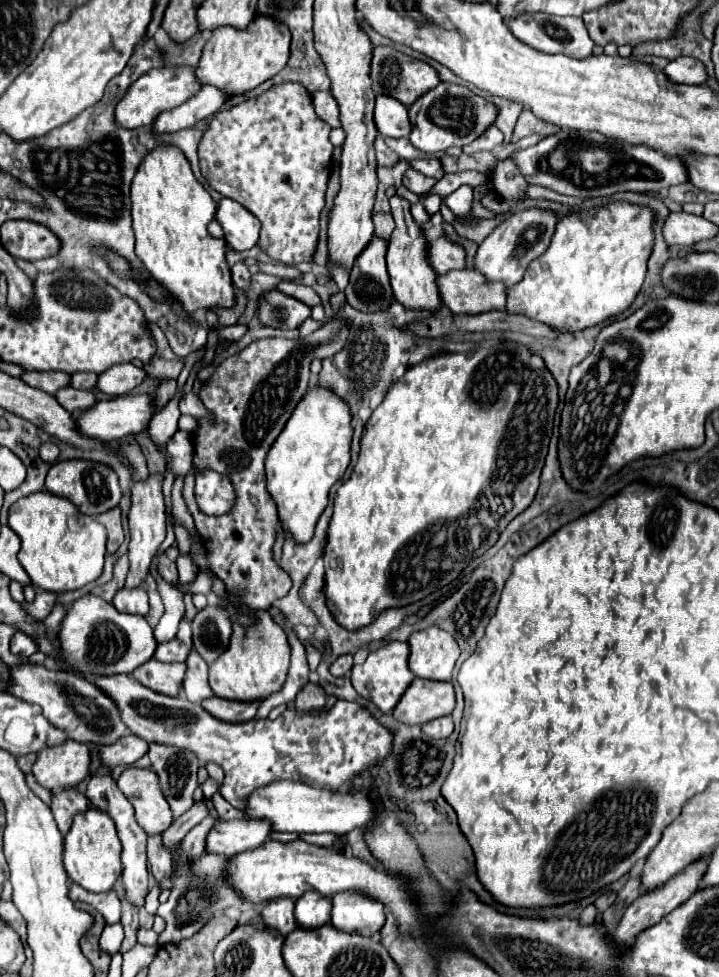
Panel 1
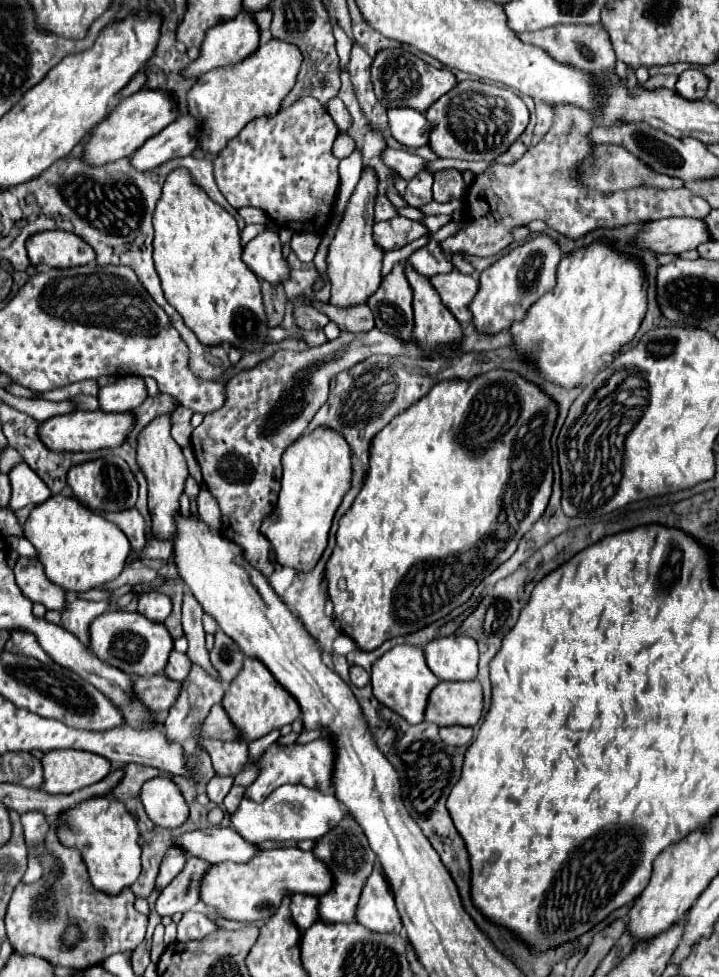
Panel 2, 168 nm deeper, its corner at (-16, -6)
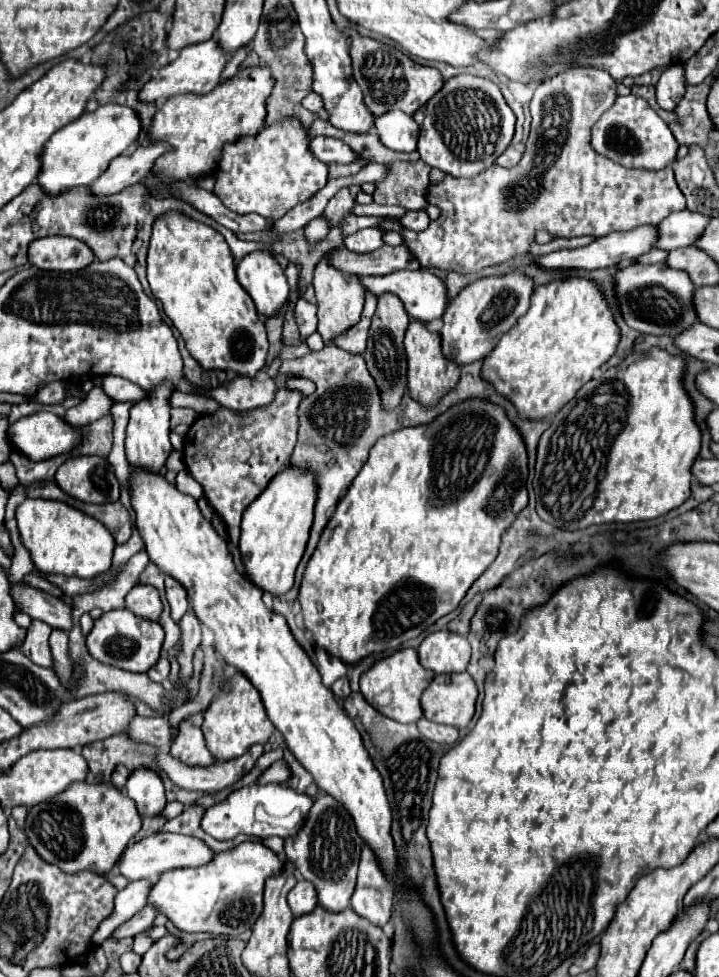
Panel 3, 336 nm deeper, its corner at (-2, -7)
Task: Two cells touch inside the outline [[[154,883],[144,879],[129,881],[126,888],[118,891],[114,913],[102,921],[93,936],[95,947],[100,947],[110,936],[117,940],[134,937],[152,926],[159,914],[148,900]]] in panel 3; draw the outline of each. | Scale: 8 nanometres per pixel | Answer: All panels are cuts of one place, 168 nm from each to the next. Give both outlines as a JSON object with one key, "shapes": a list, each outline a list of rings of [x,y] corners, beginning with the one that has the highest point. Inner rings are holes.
{"shapes":[[[[135,880],[129,881],[126,888],[119,890],[115,898],[114,913],[100,924],[98,931],[93,936],[93,944],[100,947],[102,942],[109,938],[116,928],[134,917],[149,903],[149,895],[155,881]]],[[[147,903],[142,910],[139,910],[138,913],[134,914],[134,917],[130,918],[130,920],[124,922],[124,924],[121,924],[120,927],[116,928],[111,936],[117,940],[134,937],[136,934],[149,929],[158,914],[158,910],[153,906],[153,904]]]]}

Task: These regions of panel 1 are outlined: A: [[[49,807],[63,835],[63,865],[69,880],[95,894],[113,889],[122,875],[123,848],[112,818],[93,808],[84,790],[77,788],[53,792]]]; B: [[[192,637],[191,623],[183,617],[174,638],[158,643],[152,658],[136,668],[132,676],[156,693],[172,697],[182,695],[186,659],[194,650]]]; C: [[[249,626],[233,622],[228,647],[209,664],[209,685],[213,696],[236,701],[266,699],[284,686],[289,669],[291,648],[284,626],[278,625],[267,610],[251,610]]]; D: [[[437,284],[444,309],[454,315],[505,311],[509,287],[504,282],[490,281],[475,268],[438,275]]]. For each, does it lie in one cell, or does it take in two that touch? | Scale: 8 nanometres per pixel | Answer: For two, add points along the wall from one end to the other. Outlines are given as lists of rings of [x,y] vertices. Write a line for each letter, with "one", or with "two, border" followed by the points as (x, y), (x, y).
A: two, border (92, 808), (77, 814), (72, 819), (71, 825), (64, 836)
B: two, border (153, 655), (155, 658), (163, 661), (185, 662)
C: one
D: one

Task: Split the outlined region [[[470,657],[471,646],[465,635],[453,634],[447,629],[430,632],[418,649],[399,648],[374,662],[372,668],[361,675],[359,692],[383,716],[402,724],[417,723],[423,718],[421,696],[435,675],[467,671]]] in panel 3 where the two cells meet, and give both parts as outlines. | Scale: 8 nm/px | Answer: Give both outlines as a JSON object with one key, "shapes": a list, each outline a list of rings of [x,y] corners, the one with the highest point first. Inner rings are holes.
{"shapes":[[[[447,629],[430,632],[417,649],[423,668],[434,675],[467,671],[471,657],[471,646],[465,635],[453,634]]],[[[399,648],[394,653],[384,654],[380,660],[372,664],[370,670],[361,676],[359,692],[380,714],[402,724],[417,723],[417,720],[423,718],[421,696],[427,686],[432,683],[435,675],[420,665],[417,649]]]]}

